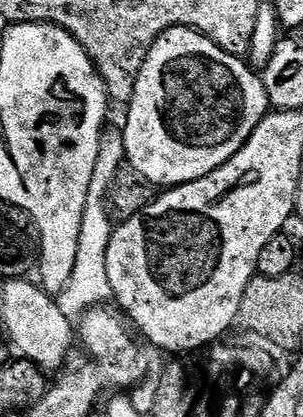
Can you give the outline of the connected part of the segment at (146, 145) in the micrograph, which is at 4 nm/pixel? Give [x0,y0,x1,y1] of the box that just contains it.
[121,28,269,189]

